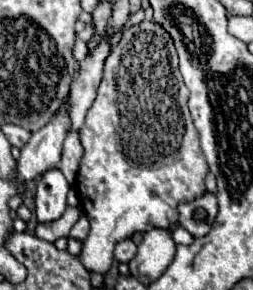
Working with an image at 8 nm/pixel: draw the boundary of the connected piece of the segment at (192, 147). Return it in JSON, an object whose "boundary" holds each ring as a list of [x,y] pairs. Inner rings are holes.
{"boundary":[[[147,20],[125,28],[121,40],[105,60],[105,74],[99,84],[97,98],[87,112],[83,128],[79,130],[85,154],[77,172],[75,188],[81,208],[91,224],[91,232],[83,242],[79,260],[89,272],[109,272],[117,242],[131,238],[135,232],[169,228],[177,220],[177,206],[181,202],[193,202],[207,192],[205,176],[209,166],[199,146],[199,134],[193,126],[187,100],[189,90],[181,78],[177,52],[169,32],[161,24]],[[121,118],[129,118],[129,158],[125,158],[125,150],[121,150]]]}

